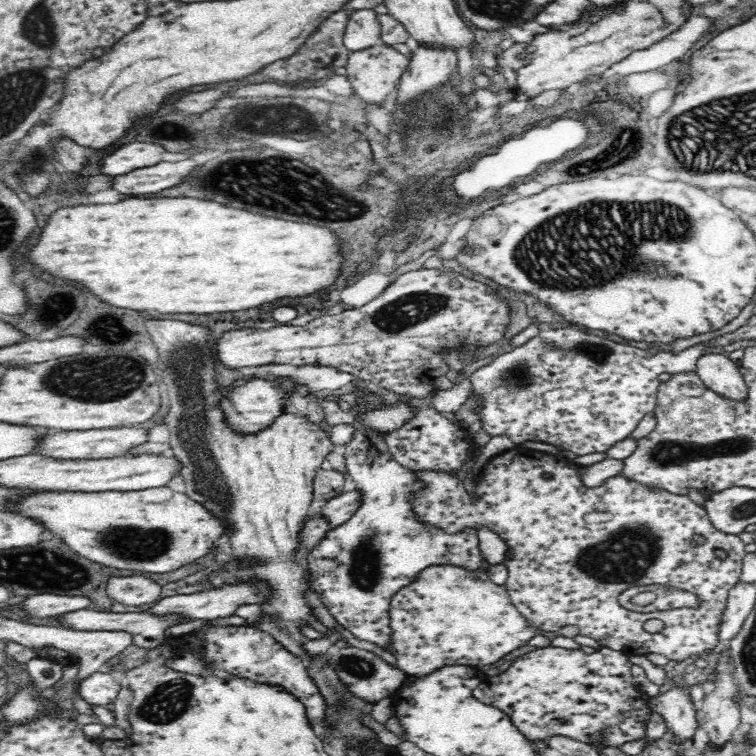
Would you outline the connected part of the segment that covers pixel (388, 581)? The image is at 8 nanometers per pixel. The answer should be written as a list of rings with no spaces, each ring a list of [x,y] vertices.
[[[355,423],[355,433],[350,442],[341,448],[347,466],[347,472],[357,482],[357,488],[363,494],[358,510],[340,526],[331,528],[326,537],[306,555],[308,569],[312,573],[311,586],[317,592],[320,601],[340,626],[348,628],[360,640],[374,642],[382,648],[390,648],[390,600],[398,590],[410,584],[422,570],[435,565],[456,565],[470,571],[486,567],[480,555],[476,529],[466,529],[458,534],[446,534],[440,529],[430,527],[414,515],[410,507],[410,492],[420,490],[422,485],[410,469],[402,466],[389,451],[384,433]]]

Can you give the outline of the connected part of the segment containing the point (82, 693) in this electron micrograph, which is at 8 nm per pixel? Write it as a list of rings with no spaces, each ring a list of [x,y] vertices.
[[[96,672],[83,679],[74,693],[88,704],[96,707],[105,706],[112,703],[120,690],[120,684],[114,680],[112,674],[105,672]]]

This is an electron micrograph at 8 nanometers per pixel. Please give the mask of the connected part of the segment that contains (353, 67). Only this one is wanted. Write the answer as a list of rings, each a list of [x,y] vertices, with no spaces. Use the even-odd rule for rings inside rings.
[[[376,44],[364,50],[350,50],[344,66],[346,77],[353,89],[353,94],[367,103],[380,104],[384,100],[391,99],[394,95],[396,82],[409,68],[409,60],[406,56],[387,44]]]

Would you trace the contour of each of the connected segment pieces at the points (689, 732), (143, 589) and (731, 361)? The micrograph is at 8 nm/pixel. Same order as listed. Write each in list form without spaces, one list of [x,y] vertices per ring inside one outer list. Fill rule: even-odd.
[[[686,683],[674,684],[665,693],[649,700],[649,707],[666,721],[668,731],[673,732],[674,740],[693,740],[698,728],[697,711]]]
[[[137,574],[135,576],[110,578],[106,590],[114,603],[118,602],[124,606],[140,607],[160,600],[161,587],[154,580]]]
[[[705,354],[698,359],[694,370],[706,388],[714,391],[720,397],[730,399],[730,401],[747,399],[748,385],[743,379],[734,357]]]

